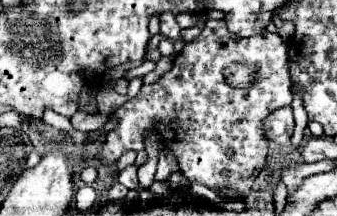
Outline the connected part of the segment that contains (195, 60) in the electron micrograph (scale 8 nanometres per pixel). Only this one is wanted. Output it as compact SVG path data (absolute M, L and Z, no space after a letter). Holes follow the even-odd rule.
M209 19L199 33L199 37L191 43L185 43L183 51L173 61L171 71L167 71L157 83L143 85L137 97L129 99L121 105L113 117L117 119L117 127L107 133L105 145L101 149L101 163L113 165L125 151L141 151L145 131L159 133L163 147L173 151L181 173L191 183L203 183L209 189L235 189L241 195L247 195L251 183L231 183L233 179L249 179L265 167L269 143L265 141L265 133L261 131L261 121L281 107L289 107L293 101L291 79L289 79L289 63L287 63L287 43L269 31L263 31L253 37L237 37L229 33L225 21ZM229 63L245 63L259 67L259 81L249 89L229 87L223 79L223 67ZM233 149L233 155L227 151Z

